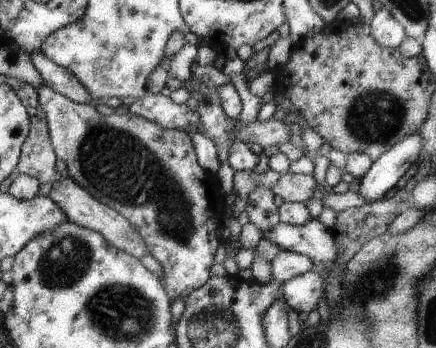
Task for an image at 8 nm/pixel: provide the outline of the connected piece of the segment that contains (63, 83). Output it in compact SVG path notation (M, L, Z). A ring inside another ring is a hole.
M41 52L29 55L32 64L36 67L42 77L44 84L48 85L52 91L78 104L88 104L92 100L90 93L79 83L71 72L56 65Z

